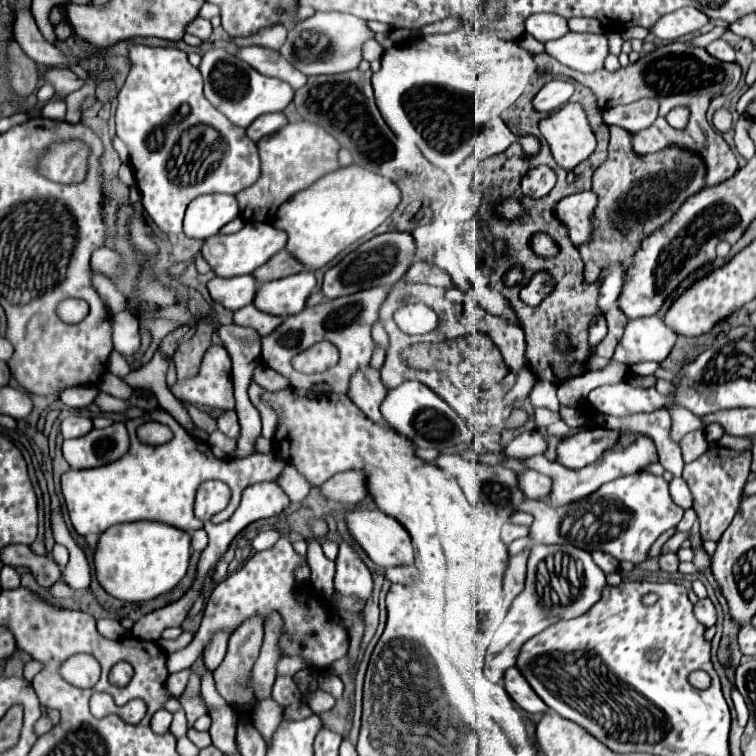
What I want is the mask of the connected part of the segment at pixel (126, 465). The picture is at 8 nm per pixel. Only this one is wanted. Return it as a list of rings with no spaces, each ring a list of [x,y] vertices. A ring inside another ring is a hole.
[[[153,409],[149,411],[149,415],[141,417],[141,419],[129,419],[127,421],[127,431],[129,431],[129,437],[131,437],[131,445],[129,445],[129,453],[125,453],[125,457],[105,465],[105,467],[97,467],[97,469],[69,469],[67,473],[61,475],[61,493],[65,497],[65,505],[67,505],[67,511],[69,511],[69,519],[71,519],[71,525],[75,527],[75,531],[79,535],[87,535],[87,533],[103,533],[105,529],[109,529],[111,525],[115,523],[127,523],[127,521],[159,521],[159,523],[165,523],[165,525],[171,525],[171,527],[181,527],[183,531],[191,533],[195,529],[201,529],[203,523],[193,515],[193,501],[195,501],[195,493],[199,489],[199,485],[203,481],[209,481],[209,479],[217,479],[217,481],[225,481],[231,491],[233,491],[233,497],[231,497],[231,503],[215,515],[215,523],[223,523],[227,521],[233,511],[237,509],[239,501],[241,501],[241,493],[245,491],[245,487],[249,485],[255,485],[255,483],[261,483],[261,481],[275,481],[281,473],[281,469],[285,467],[285,463],[281,459],[277,459],[273,453],[269,455],[255,455],[255,457],[245,457],[245,461],[241,459],[233,459],[233,461],[225,461],[225,459],[217,459],[209,445],[203,443],[203,441],[195,441],[169,413],[165,413],[163,409]],[[147,419],[151,421],[159,421],[159,423],[165,423],[171,431],[173,431],[173,439],[163,443],[163,445],[145,445],[141,441],[137,441],[137,423],[145,423]]]

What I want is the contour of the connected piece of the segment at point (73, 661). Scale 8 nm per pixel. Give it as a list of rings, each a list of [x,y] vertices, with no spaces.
[[[73,655],[61,667],[63,679],[75,687],[93,687],[99,681],[99,673],[101,667],[91,655]]]

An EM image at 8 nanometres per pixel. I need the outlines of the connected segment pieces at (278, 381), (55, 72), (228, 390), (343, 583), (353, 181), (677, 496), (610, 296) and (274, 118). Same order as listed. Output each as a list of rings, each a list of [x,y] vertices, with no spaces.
[[[259,365],[253,373],[255,381],[265,387],[267,391],[281,391],[281,389],[287,389],[289,387],[289,379],[287,377],[281,377],[281,373],[265,367],[265,365]]]
[[[53,67],[53,69],[47,69],[47,81],[55,85],[55,91],[61,95],[61,97],[67,97],[71,91],[77,91],[81,89],[85,83],[69,69],[63,69],[63,67]]]
[[[211,345],[203,357],[201,371],[193,379],[177,381],[171,387],[173,395],[183,403],[211,407],[211,409],[235,409],[231,359],[221,345]]]
[[[341,541],[335,565],[337,565],[335,593],[337,595],[357,595],[361,599],[369,599],[371,589],[373,589],[371,573],[349,543]]]
[[[349,165],[327,173],[309,185],[309,189],[289,197],[289,201],[277,209],[273,227],[289,233],[289,245],[285,245],[285,249],[289,249],[297,261],[305,261],[309,271],[315,271],[333,261],[345,247],[381,225],[399,201],[401,193],[393,181],[363,167]]]
[[[675,477],[675,479],[671,481],[671,487],[669,487],[669,489],[671,489],[673,501],[675,501],[679,507],[689,509],[689,507],[693,505],[693,495],[691,495],[687,483],[685,483],[681,477]]]
[[[617,265],[617,267],[611,267],[609,269],[609,275],[605,277],[603,285],[601,285],[601,295],[599,295],[599,309],[601,313],[605,313],[607,307],[611,307],[613,303],[617,303],[617,297],[619,297],[619,291],[621,291],[621,283],[623,283],[623,271],[625,265]]]
[[[269,113],[269,115],[261,115],[257,117],[249,127],[247,127],[247,135],[257,143],[261,137],[271,135],[275,131],[279,131],[281,127],[287,125],[287,117],[283,113]]]

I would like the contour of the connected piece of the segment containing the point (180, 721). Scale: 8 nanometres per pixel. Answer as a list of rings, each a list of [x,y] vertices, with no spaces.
[[[177,711],[173,715],[173,723],[171,723],[171,729],[169,729],[177,739],[183,737],[187,733],[187,719],[185,719],[185,711]]]

